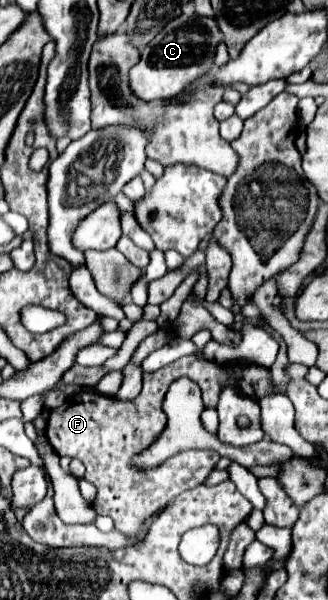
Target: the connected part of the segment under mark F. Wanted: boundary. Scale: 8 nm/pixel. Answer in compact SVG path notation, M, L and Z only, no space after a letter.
M186 356L174 360L172 364L156 372L144 372L142 392L134 400L118 400L112 396L96 394L92 390L82 390L70 394L60 408L50 412L46 426L48 442L58 452L58 456L68 454L84 464L86 468L84 478L98 488L98 496L92 508L96 510L96 514L110 516L114 520L116 530L122 532L124 536L136 536L144 526L144 522L150 516L158 514L162 508L166 508L180 492L202 484L220 458L216 452L210 450L188 450L176 454L174 458L166 460L162 466L154 470L148 470L146 474L138 474L138 470L130 466L132 454L138 454L138 450L150 446L150 442L154 442L154 438L158 438L158 434L164 430L166 414L162 412L162 400L168 386L178 376L192 378L200 386L202 398L206 398L206 406L210 408L216 408L222 386L224 388L232 386L232 376L234 388L256 402L276 394L270 370L266 368L260 368L256 364L222 366L214 360L196 360L192 356Z

